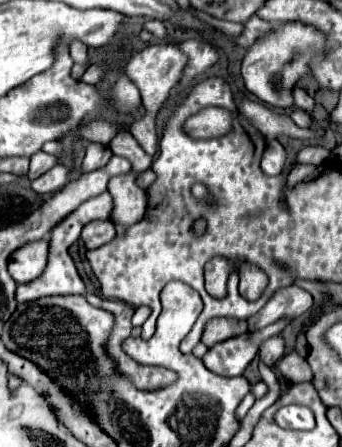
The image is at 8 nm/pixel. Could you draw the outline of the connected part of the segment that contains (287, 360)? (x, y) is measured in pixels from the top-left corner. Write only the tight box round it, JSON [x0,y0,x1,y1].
[277,351,313,383]

